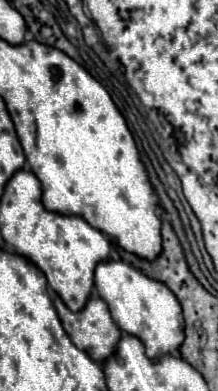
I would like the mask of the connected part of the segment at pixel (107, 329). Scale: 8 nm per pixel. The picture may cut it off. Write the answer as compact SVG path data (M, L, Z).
M54 298L56 312L76 348L84 350L94 362L104 362L116 350L120 328L112 320L108 306L100 298L90 298L80 312L72 312L60 298Z

